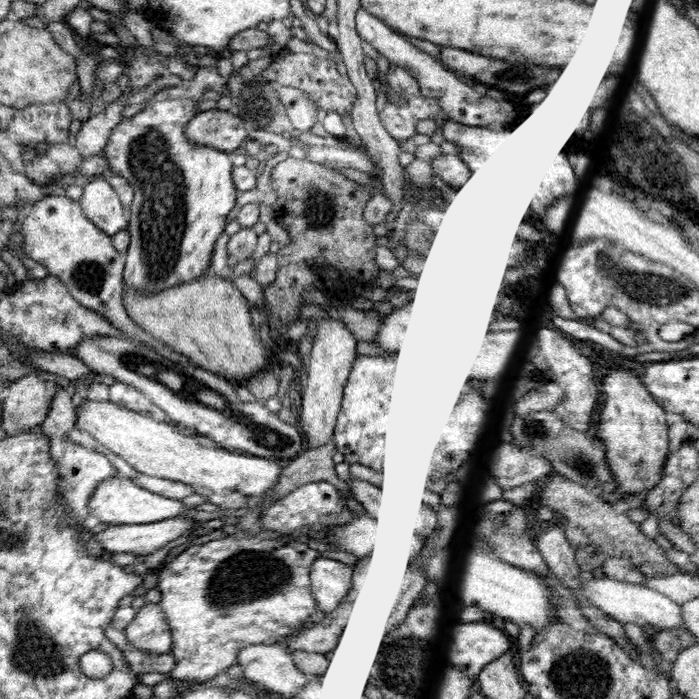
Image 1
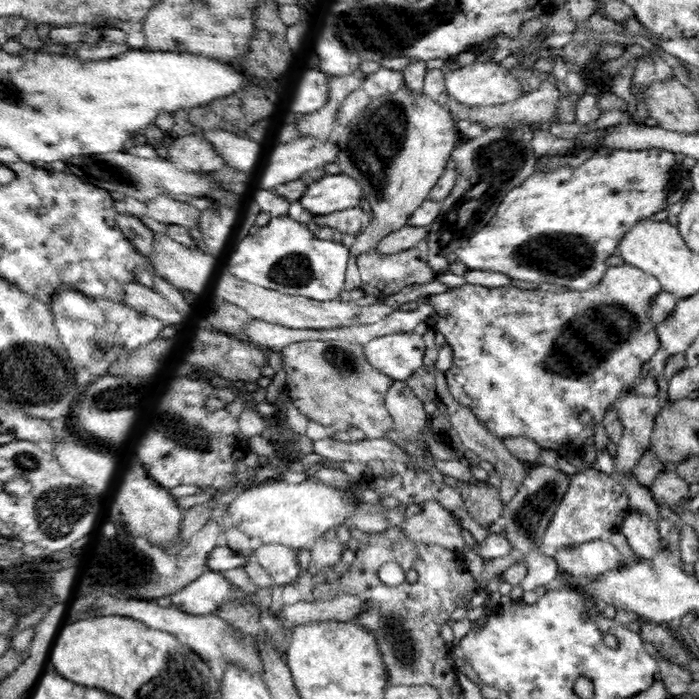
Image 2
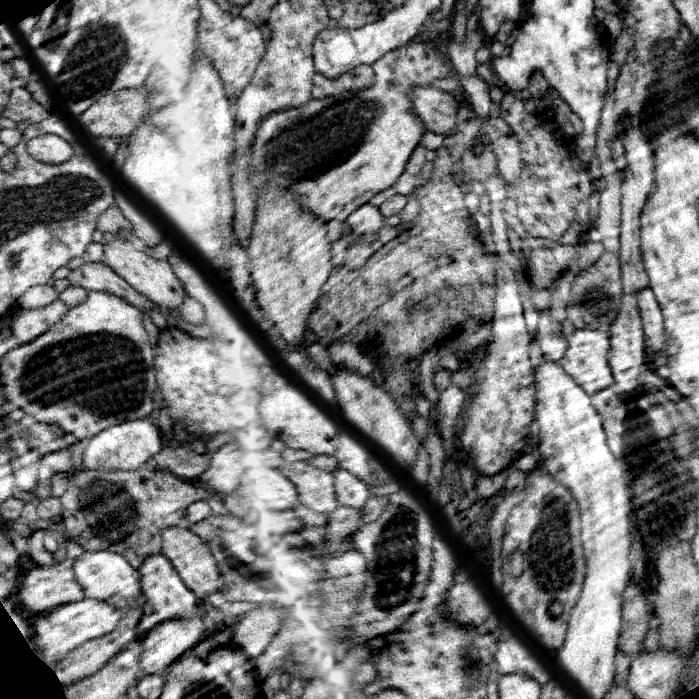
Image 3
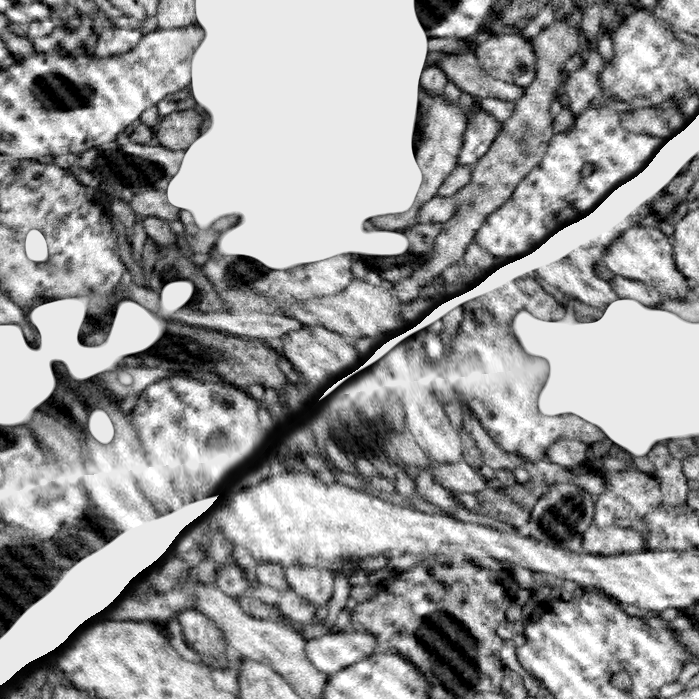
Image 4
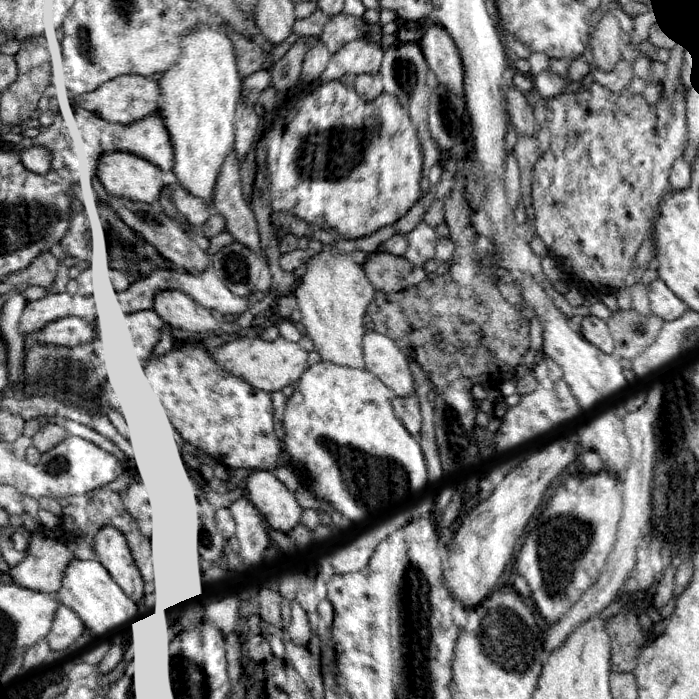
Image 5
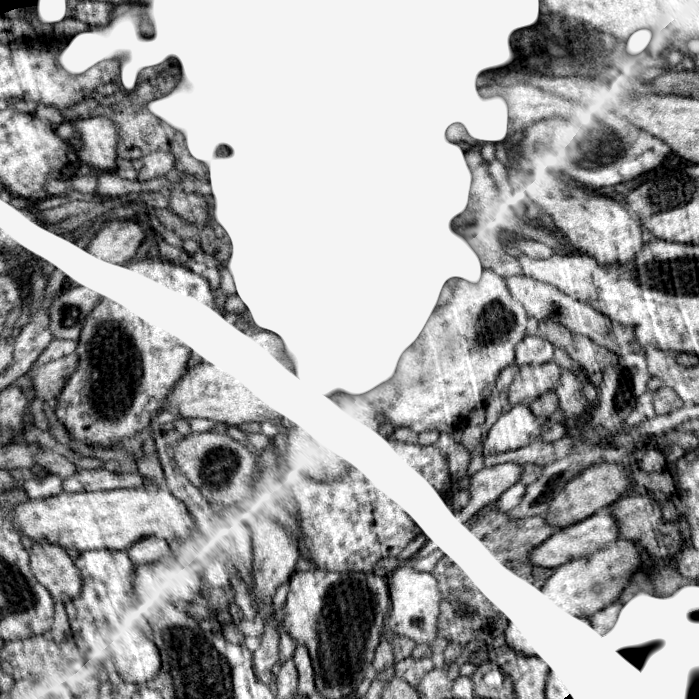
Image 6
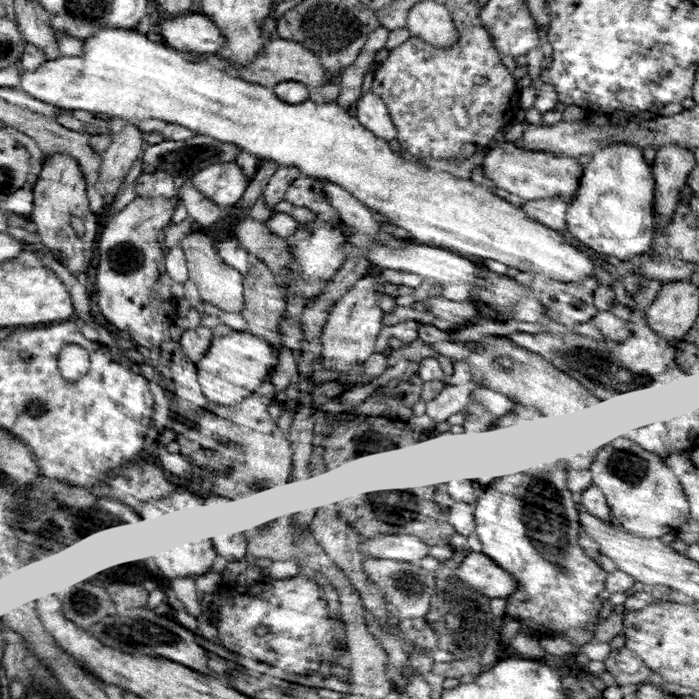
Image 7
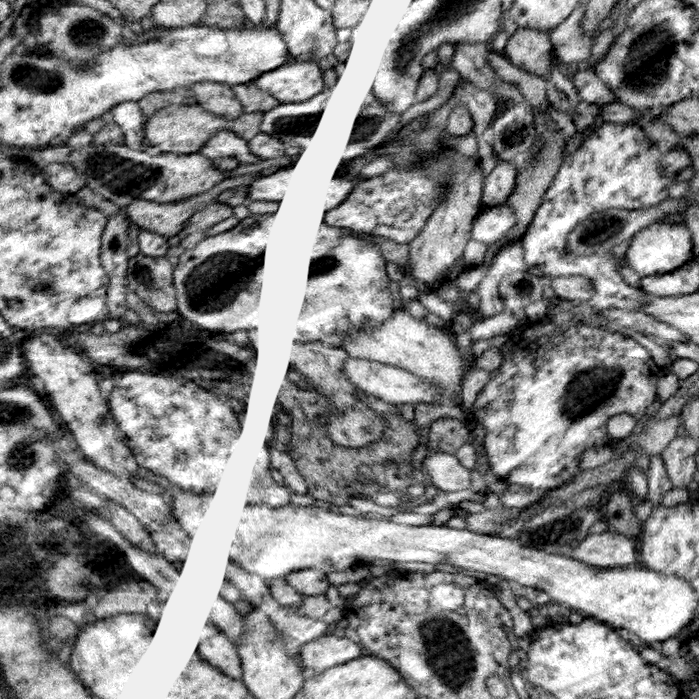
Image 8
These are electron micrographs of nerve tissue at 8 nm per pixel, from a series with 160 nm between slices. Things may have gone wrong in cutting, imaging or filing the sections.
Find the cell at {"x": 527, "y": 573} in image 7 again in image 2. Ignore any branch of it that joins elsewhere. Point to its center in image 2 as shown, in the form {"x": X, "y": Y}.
{"x": 524, "y": 359}

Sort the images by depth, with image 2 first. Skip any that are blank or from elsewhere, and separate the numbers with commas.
2, 4, 8, 5, 6, 3, 1, 7

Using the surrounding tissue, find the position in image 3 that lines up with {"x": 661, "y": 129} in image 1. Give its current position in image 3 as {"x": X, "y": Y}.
{"x": 690, "y": 506}

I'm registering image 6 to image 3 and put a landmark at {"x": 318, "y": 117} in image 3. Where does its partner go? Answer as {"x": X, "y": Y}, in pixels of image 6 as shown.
{"x": 94, "y": 352}

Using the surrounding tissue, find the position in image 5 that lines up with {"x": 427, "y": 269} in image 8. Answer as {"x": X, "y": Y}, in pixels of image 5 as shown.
{"x": 271, "y": 363}

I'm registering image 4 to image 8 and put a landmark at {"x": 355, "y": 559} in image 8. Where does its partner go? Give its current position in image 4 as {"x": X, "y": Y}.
{"x": 356, "y": 549}

